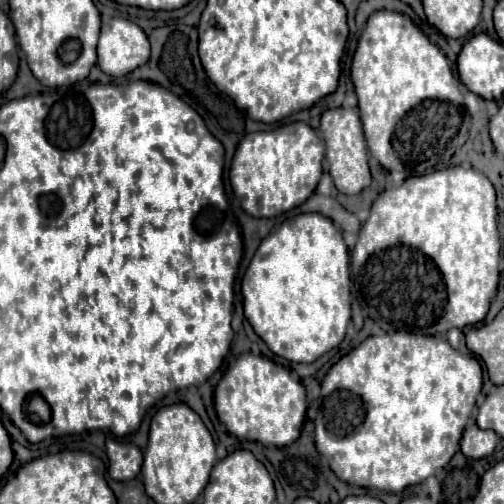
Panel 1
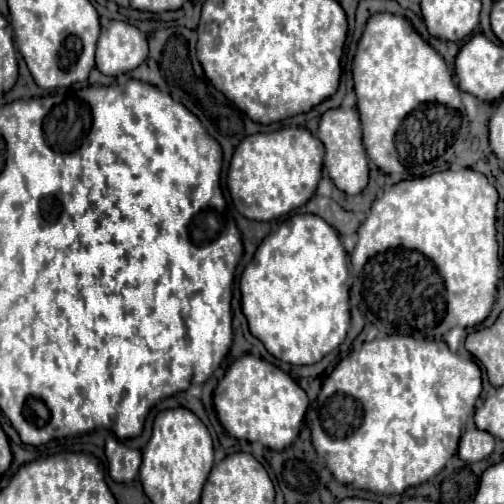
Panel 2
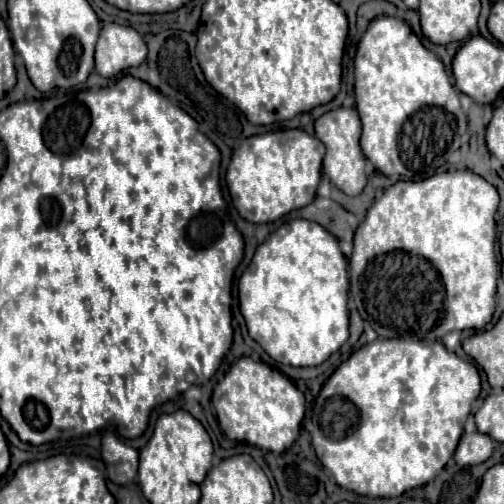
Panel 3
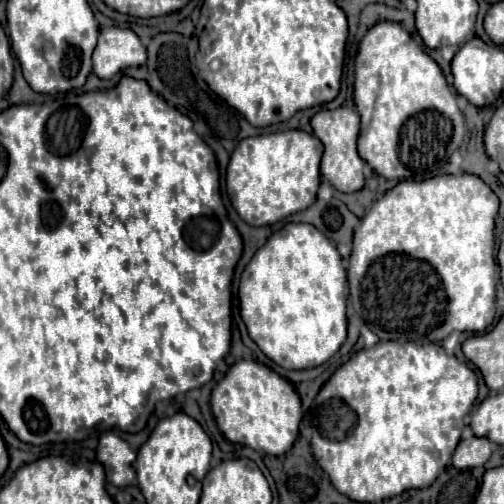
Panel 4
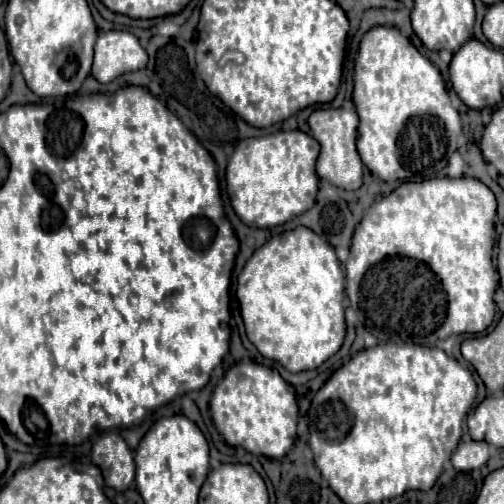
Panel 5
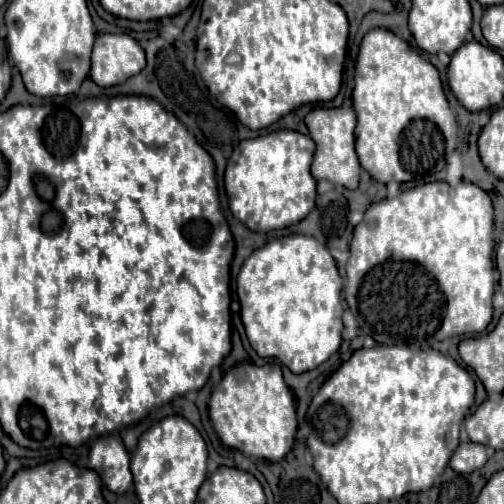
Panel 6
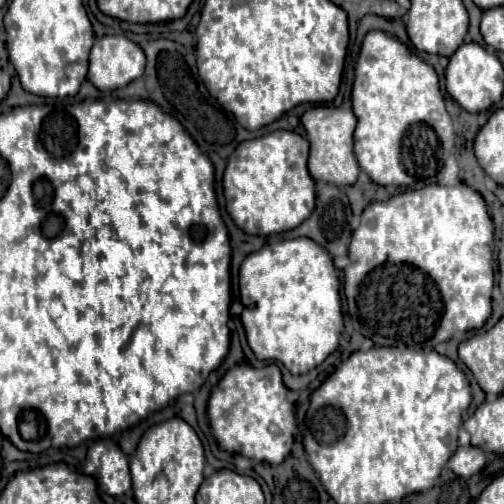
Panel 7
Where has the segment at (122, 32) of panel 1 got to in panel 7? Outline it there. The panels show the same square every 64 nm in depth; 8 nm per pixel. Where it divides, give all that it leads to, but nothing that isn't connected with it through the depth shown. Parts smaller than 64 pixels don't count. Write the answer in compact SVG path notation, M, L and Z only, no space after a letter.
M126 36L98 38L90 52L88 80L98 90L116 90L144 74L144 52Z

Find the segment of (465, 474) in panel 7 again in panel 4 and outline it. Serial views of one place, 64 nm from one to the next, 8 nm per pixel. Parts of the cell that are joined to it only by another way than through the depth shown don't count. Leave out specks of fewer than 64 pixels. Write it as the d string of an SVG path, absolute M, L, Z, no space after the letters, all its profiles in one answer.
M470 436L466 440L460 440L460 444L452 456L452 464L454 464L454 468L460 468L460 470L484 466L488 462L490 454L492 454L492 444L488 438Z

